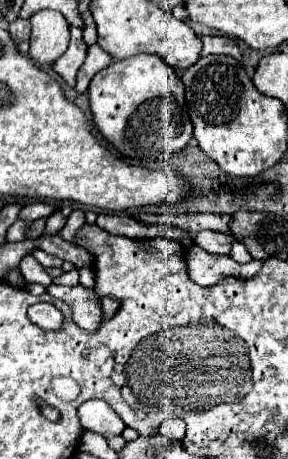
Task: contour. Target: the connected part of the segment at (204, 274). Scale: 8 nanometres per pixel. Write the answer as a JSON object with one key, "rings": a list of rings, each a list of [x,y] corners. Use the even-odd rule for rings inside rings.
{"rings":[[[192,245],[188,249],[188,255],[186,255],[186,263],[188,263],[188,271],[190,271],[190,277],[200,283],[200,285],[214,285],[218,283],[224,275],[230,275],[232,277],[252,277],[256,271],[260,271],[262,267],[262,261],[256,261],[252,259],[250,263],[236,263],[232,257],[226,257],[226,255],[216,255],[216,253],[208,253],[204,251],[202,247],[198,245]]]}

